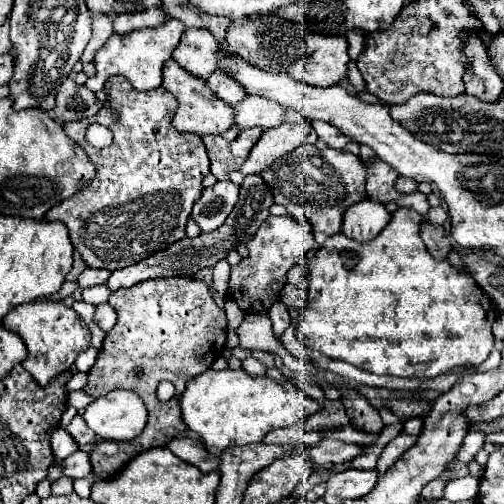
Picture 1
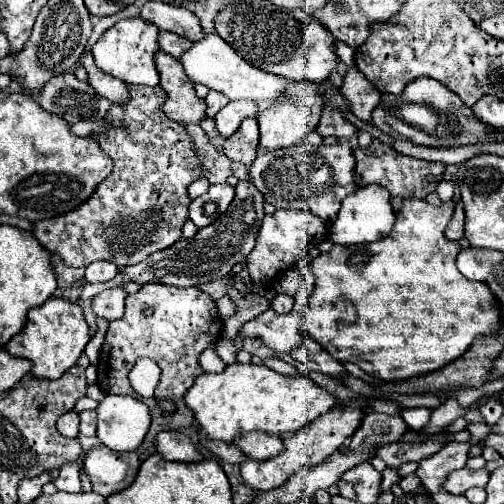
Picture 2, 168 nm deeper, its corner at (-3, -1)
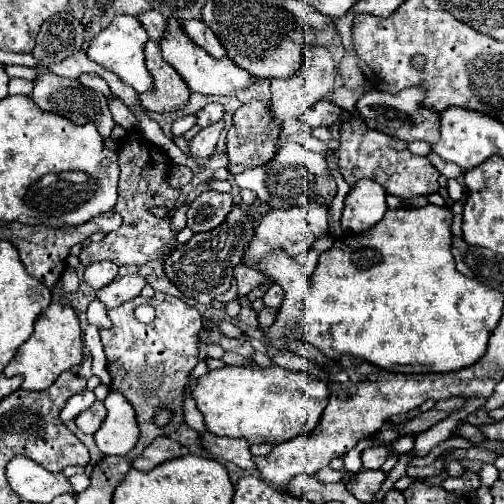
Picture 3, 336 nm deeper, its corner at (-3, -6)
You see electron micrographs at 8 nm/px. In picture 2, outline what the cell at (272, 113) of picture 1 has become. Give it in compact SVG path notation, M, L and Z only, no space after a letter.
M236 100L236 102L228 102L228 106L224 106L218 114L216 114L216 128L218 132L228 138L232 136L238 126L242 124L244 118L258 118L258 106L254 102L248 100Z

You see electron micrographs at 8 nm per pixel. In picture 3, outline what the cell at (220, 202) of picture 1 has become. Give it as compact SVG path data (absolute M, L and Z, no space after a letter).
M204 191L202 195L198 195L188 211L188 227L194 233L200 231L210 231L214 227L218 227L226 215L232 209L232 195L230 193L218 193L218 191Z

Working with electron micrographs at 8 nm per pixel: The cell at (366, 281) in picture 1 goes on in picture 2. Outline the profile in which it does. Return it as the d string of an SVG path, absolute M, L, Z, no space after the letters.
M406 198L404 200L404 206L402 210L398 212L398 218L396 218L396 224L392 228L392 232L382 238L382 240L376 240L376 242L370 242L370 244L352 244L352 246L332 246L330 252L324 252L320 254L314 262L312 262L312 274L314 274L314 292L310 296L310 302L308 302L308 310L306 310L306 316L304 316L304 322L302 322L302 328L326 350L330 352L336 360L340 362L346 362L346 360L354 360L364 372L376 376L376 378L382 378L382 380L388 380L388 382L398 382L398 380L406 380L406 378L416 378L416 376L422 376L422 374L430 374L434 370L440 370L442 366L446 366L448 362L456 360L458 356L462 356L470 344L480 338L480 336L490 336L494 334L494 330L500 328L500 304L498 300L492 296L490 288L484 284L484 282L472 282L468 278L464 278L460 274L460 270L456 268L456 256L458 256L458 250L460 250L460 244L458 242L450 242L444 238L444 228L446 224L450 222L454 214L454 202L446 202L442 206L432 206L424 200L418 200L418 198Z

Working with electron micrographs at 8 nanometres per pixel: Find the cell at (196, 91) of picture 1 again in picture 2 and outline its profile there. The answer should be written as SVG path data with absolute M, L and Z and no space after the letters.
M160 50L156 54L156 70L160 74L160 86L168 96L162 110L170 120L200 124L208 118L204 100L196 96L194 84L182 74L182 64L176 58Z

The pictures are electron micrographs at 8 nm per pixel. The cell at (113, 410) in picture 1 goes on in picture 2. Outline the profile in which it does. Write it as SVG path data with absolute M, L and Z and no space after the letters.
M106 396L98 404L96 412L96 436L116 452L136 450L150 428L148 406L132 396Z

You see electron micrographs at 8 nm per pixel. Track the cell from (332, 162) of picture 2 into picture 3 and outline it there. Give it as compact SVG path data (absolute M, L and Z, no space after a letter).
M284 143L270 163L266 163L262 167L246 169L244 173L234 175L234 181L240 189L254 191L260 201L270 203L270 207L274 207L274 209L302 205L308 201L330 203L332 197L336 195L336 181L332 179L332 175L328 171L324 155L308 151L298 143Z

